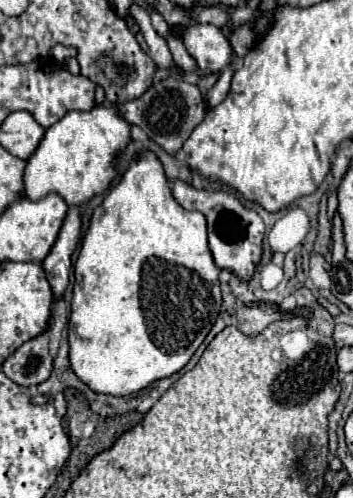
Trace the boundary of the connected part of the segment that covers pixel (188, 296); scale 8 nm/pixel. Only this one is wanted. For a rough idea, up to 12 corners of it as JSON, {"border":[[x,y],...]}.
{"border":[[130,161],[74,263],[70,365],[130,395],[212,329],[206,217]]}

